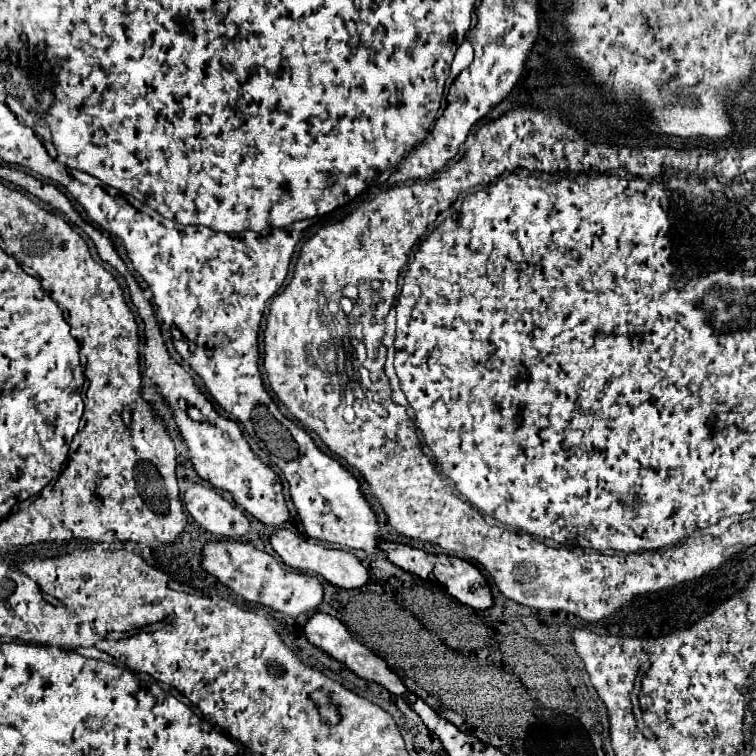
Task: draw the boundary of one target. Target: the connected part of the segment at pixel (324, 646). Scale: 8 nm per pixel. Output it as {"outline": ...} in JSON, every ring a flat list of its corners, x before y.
{"outline":[[321,612,313,614,313,616,307,620,307,624,305,624,305,636,307,636,307,640,309,640,311,644,315,644,315,646,321,648,323,652,327,652,331,658,343,662,343,664,345,664,351,672,355,672,357,676,381,684,383,688,387,688,387,690,389,690,391,694,395,694,395,696,405,698,405,696,409,694,409,688,407,688,407,686,403,684,403,680,387,666,387,662,385,662,383,658,379,658,377,654,373,654,367,646,359,644,359,642,349,634,349,630,347,630,337,618,329,616,329,614,321,614]]}

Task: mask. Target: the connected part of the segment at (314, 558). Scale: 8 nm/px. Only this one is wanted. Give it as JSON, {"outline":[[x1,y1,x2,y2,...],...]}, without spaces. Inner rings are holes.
{"outline":[[281,528,281,530,275,530,273,536,271,536,271,546,273,550,283,558,283,562,291,568,297,568,297,570,307,570,307,572,313,572,313,574,319,574,323,576,327,582,331,582,333,586,339,586,339,588,345,588,345,590,351,590,351,588,361,588,369,582,369,572,367,568,351,554,351,552,345,552,345,550,333,550,333,548,325,548,321,544,315,544,315,542,307,542,305,538]]}

